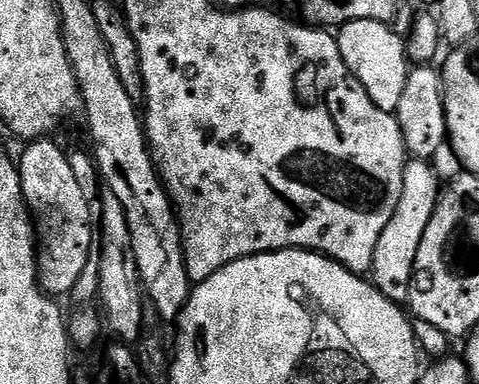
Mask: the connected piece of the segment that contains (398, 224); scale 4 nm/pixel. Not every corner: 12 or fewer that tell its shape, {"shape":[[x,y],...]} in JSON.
{"shape":[[410,159],[375,250],[371,282],[404,303],[440,200],[428,161]]}

